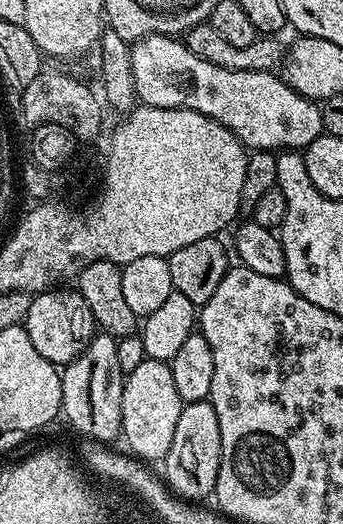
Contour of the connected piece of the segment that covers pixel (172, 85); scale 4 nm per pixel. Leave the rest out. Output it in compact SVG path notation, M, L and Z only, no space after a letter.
M151 34L131 43L130 66L133 68L135 97L145 106L154 108L182 108L202 112L210 120L218 120L230 132L240 138L240 143L249 151L271 150L273 152L300 152L324 133L320 102L302 96L279 73L271 70L234 72L230 68L218 68L194 56L190 48L179 37L166 34Z

